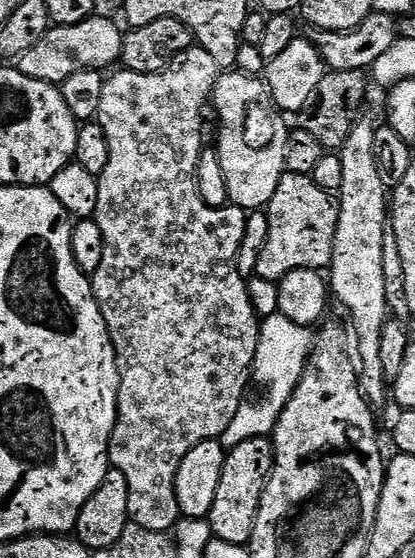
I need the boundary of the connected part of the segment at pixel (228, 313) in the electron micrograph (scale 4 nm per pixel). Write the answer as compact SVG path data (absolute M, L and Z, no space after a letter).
M191 47L170 60L170 64L159 73L137 73L128 68L123 68L121 72L111 72L106 77L104 91L100 94L96 120L100 127L104 127L104 135L108 135L108 167L104 167L102 174L97 177L96 211L92 218L100 227L100 235L104 235L104 259L100 259L100 267L96 267L92 274L94 298L98 300L98 306L104 315L104 323L108 327L108 335L112 339L114 354L118 360L118 418L110 436L110 464L120 471L124 479L128 479L128 515L131 522L148 531L170 533L180 520L176 473L181 460L202 440L221 438L247 396L246 384L251 384L256 359L260 314L250 298L246 286L247 278L242 277L237 270L247 210L231 204L227 204L226 209L213 209L202 198L198 181L194 178L198 173L198 160L202 157L202 108L211 100L214 84L220 76L216 59L212 59L212 55L208 55L208 51L201 47Z

